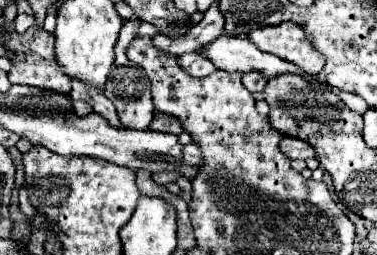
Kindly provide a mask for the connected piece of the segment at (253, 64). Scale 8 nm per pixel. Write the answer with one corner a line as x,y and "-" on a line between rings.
221,34
219,38
215,38
213,42
209,42
207,46
201,48
201,54
213,62
215,68
219,70
225,70
225,72
261,72
263,76
267,78
273,78
273,76
279,76
279,74
285,74
285,72
293,72
293,74
301,74
305,76
303,72
297,72
297,68
293,68
293,64
285,64
283,60
279,60
277,56
269,56
267,52
261,52
259,48
255,48
255,44
249,40
249,38
233,38
233,36
227,36
227,34

